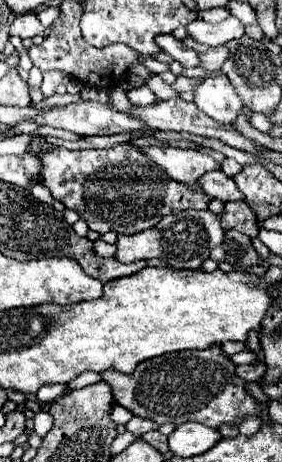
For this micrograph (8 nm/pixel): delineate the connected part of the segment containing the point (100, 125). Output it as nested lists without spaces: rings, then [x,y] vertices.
[[[77,101],[65,107],[53,107],[47,113],[33,119],[39,125],[67,129],[79,135],[113,135],[137,129],[149,129],[145,123],[137,123],[109,105],[97,101]]]

